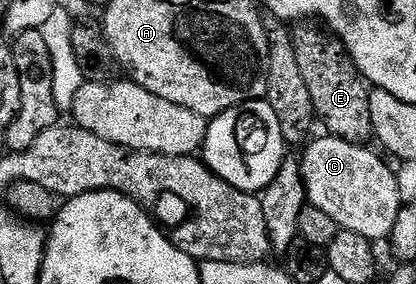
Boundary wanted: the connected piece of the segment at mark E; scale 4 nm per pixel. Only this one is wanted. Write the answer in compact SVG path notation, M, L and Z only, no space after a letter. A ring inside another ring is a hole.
M296 24L290 30L294 44L294 56L298 56L298 69L302 71L302 80L306 80L306 88L310 88L310 100L314 100L317 119L322 123L329 135L357 144L367 143L373 137L370 120L370 86L360 77L360 72L348 57L348 49L331 30L320 24Z

